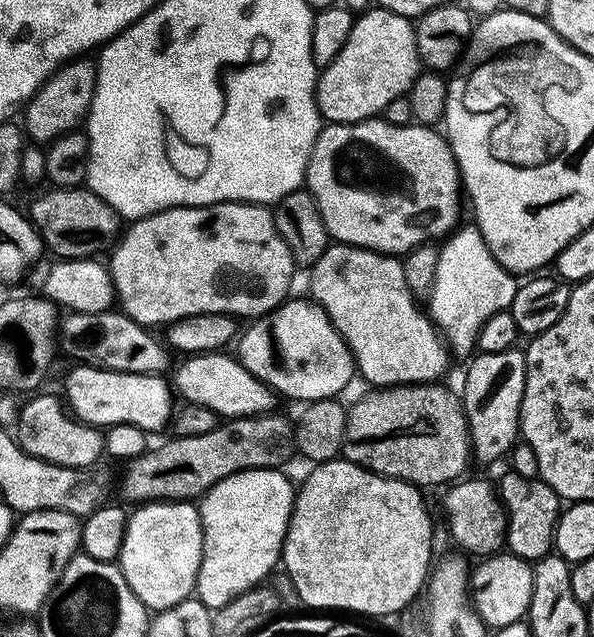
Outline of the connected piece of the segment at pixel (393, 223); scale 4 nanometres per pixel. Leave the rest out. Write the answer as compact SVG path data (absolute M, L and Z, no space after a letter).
M385 118L365 120L359 124L330 124L323 127L322 133L318 135L316 146L310 155L305 187L315 200L315 206L319 210L319 214L322 215L324 226L331 241L347 248L365 248L368 252L377 252L379 256L405 258L421 245L437 241L437 236L442 236L441 238L449 237L459 227L458 215L462 212L462 204L464 208L464 200L460 195L458 163L454 157L454 151L450 148L450 142L445 135L430 126L407 126L401 128L395 124L390 124Z

